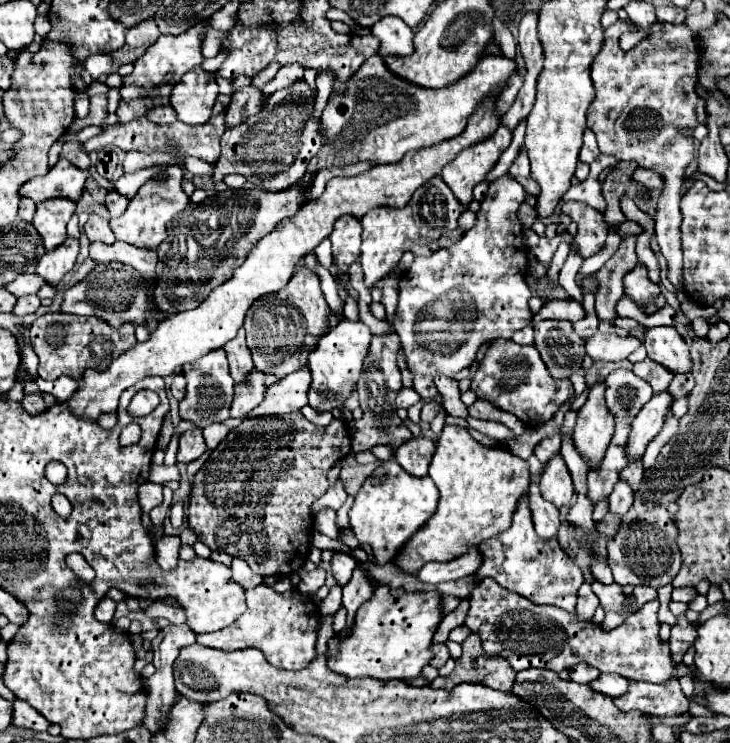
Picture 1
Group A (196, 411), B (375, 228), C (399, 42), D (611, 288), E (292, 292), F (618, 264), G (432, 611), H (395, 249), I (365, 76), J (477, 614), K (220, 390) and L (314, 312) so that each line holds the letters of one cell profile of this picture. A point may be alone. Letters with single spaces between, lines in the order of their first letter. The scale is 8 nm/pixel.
A K
B H
C
D F
E L
G
I
J

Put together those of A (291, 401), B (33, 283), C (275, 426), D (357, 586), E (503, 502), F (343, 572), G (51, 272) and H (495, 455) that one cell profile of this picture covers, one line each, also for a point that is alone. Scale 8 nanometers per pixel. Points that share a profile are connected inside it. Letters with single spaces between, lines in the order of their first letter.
A
B
C
D
E H
F
G

